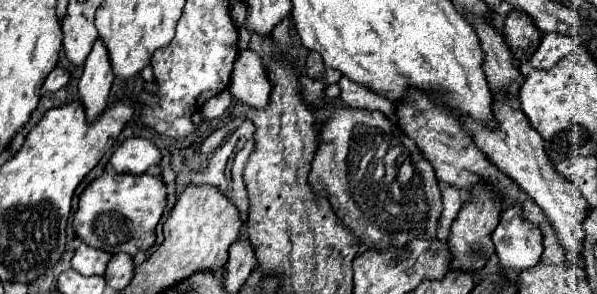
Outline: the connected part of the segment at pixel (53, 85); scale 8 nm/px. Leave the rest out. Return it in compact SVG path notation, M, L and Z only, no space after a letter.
M54 68L54 70L48 74L46 82L44 82L44 90L46 90L46 92L56 92L56 90L60 90L62 86L66 86L66 82L68 82L68 72L66 72L64 68Z

